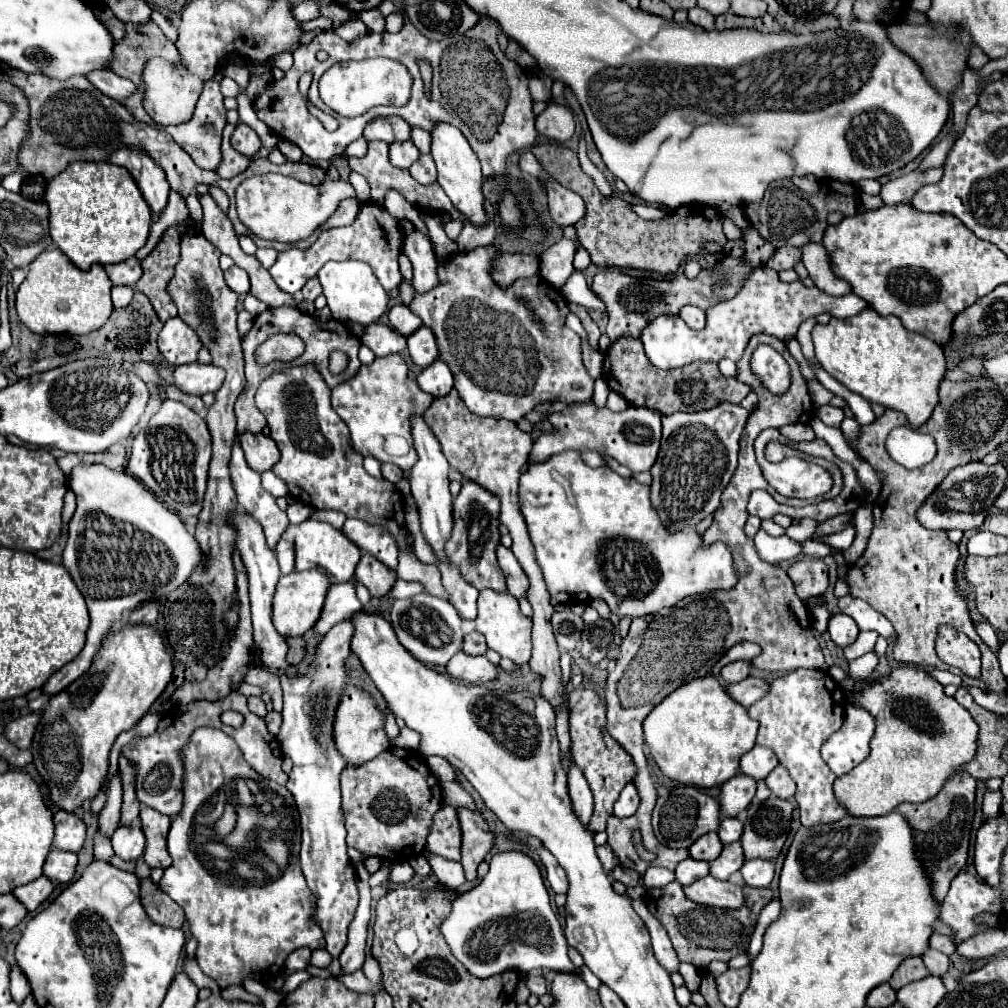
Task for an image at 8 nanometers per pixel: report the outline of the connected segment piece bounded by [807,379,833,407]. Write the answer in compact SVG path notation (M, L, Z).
M809 379L809 381L807 381L807 389L809 389L811 399L813 399L813 403L815 403L817 407L829 403L829 399L833 397L833 393L827 391L827 389L817 381L817 379Z

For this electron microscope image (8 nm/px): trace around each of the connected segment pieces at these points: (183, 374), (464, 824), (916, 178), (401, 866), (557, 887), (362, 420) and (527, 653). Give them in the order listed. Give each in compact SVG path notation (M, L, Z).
M191 363L191 365L181 365L173 373L173 385L181 389L187 395L205 395L205 393L215 393L225 379L223 369L215 365L201 365L201 363Z
M465 807L457 809L463 847L461 847L461 865L465 869L467 881L477 879L477 865L483 861L487 851L493 847L493 833L489 831L487 821L479 811L471 811Z
M931 167L927 171L911 171L899 179L893 179L889 183L883 185L881 189L881 197L885 201L885 205L893 205L893 203L905 203L911 201L911 197L915 195L917 189L921 189L923 185L931 185L937 183L943 177L943 167Z
M397 863L391 867L391 881L393 883L407 883L413 879L413 875L415 875L415 871L407 863Z
M537 849L537 853L539 853L541 861L545 863L545 869L547 869L547 875L549 875L547 881L549 881L549 885L551 885L551 889L553 889L555 893L565 895L567 889L569 889L569 881L567 881L565 869L555 861L555 857L553 857L547 849Z
M401 355L375 359L371 365L361 365L355 379L337 385L331 393L331 405L337 415L347 423L353 447L363 455L373 455L379 463L395 463L403 471L409 471L417 461L417 453L411 439L409 415L419 413L431 405L433 397L423 393L415 381L407 379L407 363Z
M485 589L479 593L479 615L475 619L477 633L485 635L487 647L495 649L501 657L525 665L531 657L531 619L525 617L519 609L517 599L511 593L495 593Z

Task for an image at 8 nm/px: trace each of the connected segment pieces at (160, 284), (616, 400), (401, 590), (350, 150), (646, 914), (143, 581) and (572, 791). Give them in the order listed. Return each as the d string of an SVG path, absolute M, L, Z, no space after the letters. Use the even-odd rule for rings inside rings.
M187 221L187 225L167 229L159 245L141 261L143 277L137 281L137 289L149 297L161 321L167 321L177 315L177 307L173 305L173 299L167 293L167 283L171 281L173 267L179 261L179 237L185 229L193 229L191 221Z
M609 391L609 399L607 399L607 409L609 411L623 411L627 407L629 407L629 403L627 403L627 399L623 395L619 395L615 391Z
M397 578L397 581L393 585L393 589L391 589L391 597L395 599L406 599L409 597L413 597L421 592L423 592L423 586L418 582L407 582L400 578Z
M363 139L353 141L353 143L347 145L347 149L345 149L345 155L347 155L347 157L351 157L351 155L361 157L361 155L365 155L365 153L367 153L367 141L363 141Z
M633 899L633 909L637 911L637 915L645 921L649 933L651 933L651 943L653 943L653 953L655 959L659 961L659 965L669 973L677 973L679 971L679 959L677 953L669 941L669 935L665 931L665 927L661 925L661 921L647 909L643 899Z
M79 465L71 471L69 487L75 491L77 509L69 521L63 567L87 601L91 625L79 657L53 673L43 685L43 691L49 695L67 689L67 685L87 673L103 639L127 613L147 601L169 595L207 561L179 515L159 503L133 475L111 471L105 465Z
M571 765L571 769L569 769L567 787L569 787L569 797L571 797L573 811L575 811L577 819L587 827L589 819L593 815L593 795L591 795L591 789L589 789L581 769L575 767L575 765Z

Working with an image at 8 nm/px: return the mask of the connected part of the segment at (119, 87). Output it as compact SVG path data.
M105 69L101 73L91 73L91 77L87 77L87 79L91 79L91 83L101 93L105 93L107 97L111 97L111 99L115 99L119 103L137 93L137 85L133 81L119 77L117 73L113 73L109 69Z

